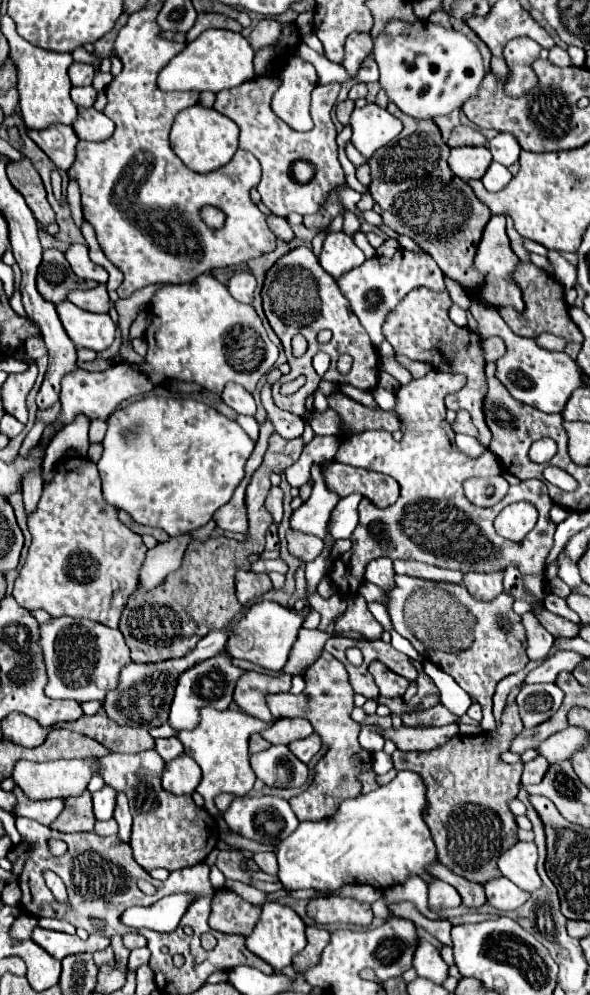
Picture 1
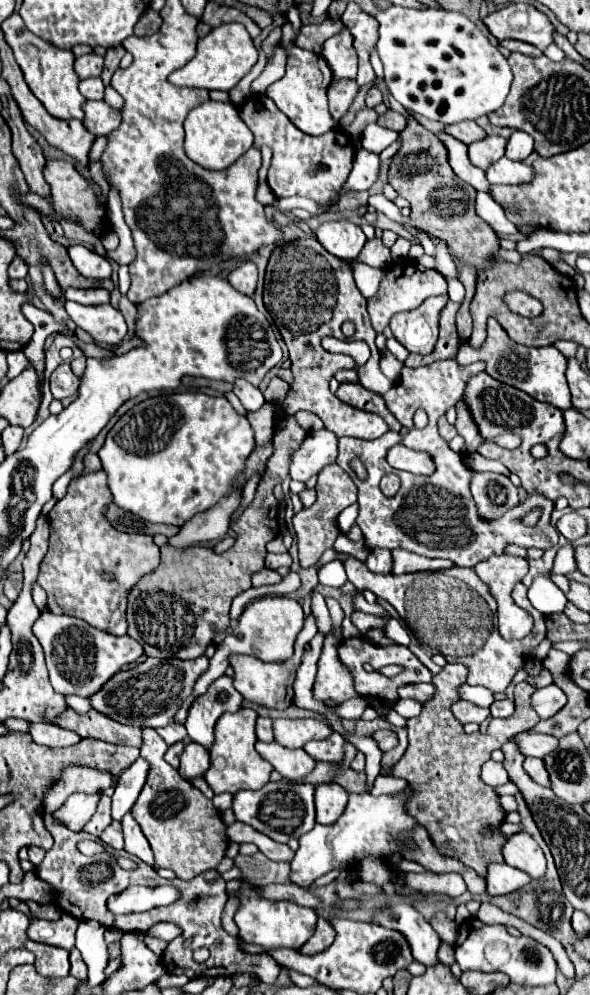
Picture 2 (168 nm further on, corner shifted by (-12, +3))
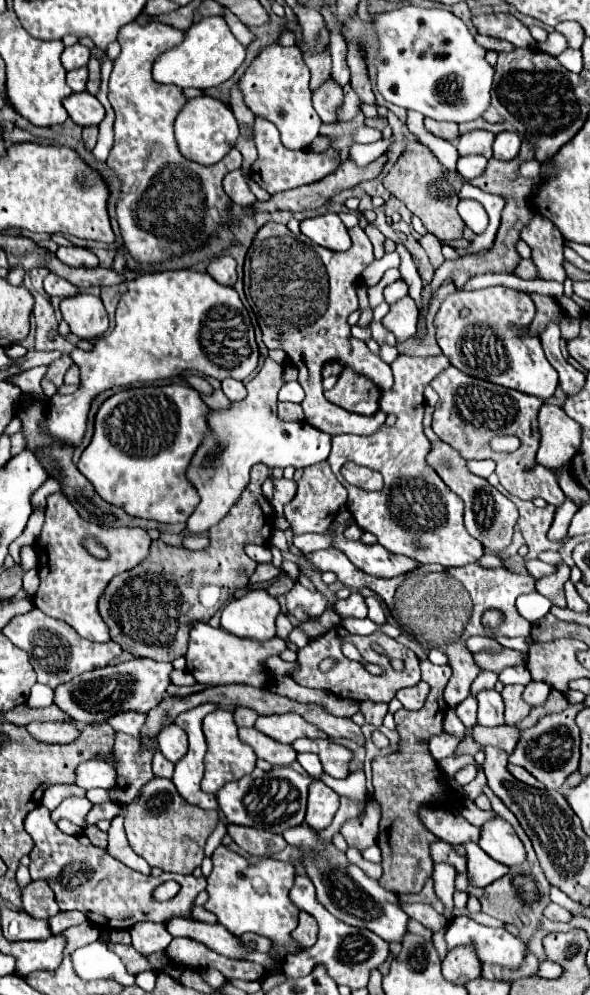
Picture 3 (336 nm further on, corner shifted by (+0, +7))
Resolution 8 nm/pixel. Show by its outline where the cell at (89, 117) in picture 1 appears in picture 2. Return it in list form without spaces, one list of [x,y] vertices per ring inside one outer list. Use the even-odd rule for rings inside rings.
[[[86,101],[82,105],[82,111],[84,111],[82,123],[94,137],[108,135],[108,133],[112,133],[114,129],[120,127],[120,121],[122,121],[120,111],[112,109],[104,101]]]

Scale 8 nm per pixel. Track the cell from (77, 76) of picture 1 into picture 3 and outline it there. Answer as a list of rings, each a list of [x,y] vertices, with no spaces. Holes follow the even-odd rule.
[[[76,43],[72,47],[66,47],[64,53],[62,53],[62,65],[64,65],[66,71],[86,67],[88,59],[90,59],[90,49],[80,45],[80,43]]]

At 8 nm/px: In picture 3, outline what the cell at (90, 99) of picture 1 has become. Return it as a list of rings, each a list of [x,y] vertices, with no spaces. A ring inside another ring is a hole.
[[[86,67],[70,71],[68,77],[66,77],[66,83],[70,85],[70,89],[72,89],[74,93],[86,91],[86,81],[88,81],[88,69],[86,69]]]

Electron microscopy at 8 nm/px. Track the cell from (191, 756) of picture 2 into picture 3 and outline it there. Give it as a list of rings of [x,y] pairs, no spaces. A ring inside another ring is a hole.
[[[170,725],[160,731],[158,749],[164,753],[164,757],[168,761],[176,763],[188,751],[188,735],[182,729],[178,729],[176,725]]]

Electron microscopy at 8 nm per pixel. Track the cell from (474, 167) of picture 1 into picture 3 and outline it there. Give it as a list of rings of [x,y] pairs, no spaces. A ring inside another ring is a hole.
[[[470,131],[458,139],[456,149],[460,155],[484,155],[486,159],[492,159],[492,143],[492,131]]]

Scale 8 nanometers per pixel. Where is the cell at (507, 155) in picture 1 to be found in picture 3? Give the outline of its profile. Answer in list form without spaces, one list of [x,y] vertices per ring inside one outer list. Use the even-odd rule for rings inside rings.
[[[502,131],[496,135],[496,141],[494,141],[494,157],[498,161],[510,161],[518,155],[520,151],[520,137],[518,133],[514,131]]]

